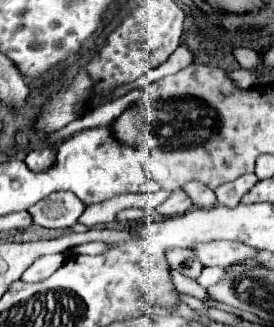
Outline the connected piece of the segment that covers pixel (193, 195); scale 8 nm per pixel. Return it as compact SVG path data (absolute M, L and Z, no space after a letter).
M189 182L183 186L183 190L187 192L187 196L193 200L197 208L213 208L217 204L215 192L201 182Z

